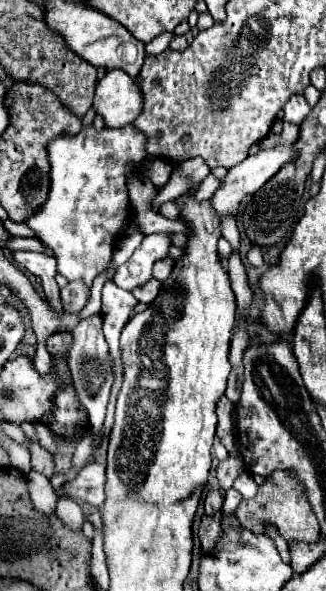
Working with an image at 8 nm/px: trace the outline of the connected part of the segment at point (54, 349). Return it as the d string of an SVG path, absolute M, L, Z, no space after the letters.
M66 333L66 337L58 337L58 335L54 335L54 337L50 337L50 339L46 341L46 349L48 349L50 355L56 355L58 351L68 353L70 343L72 343L72 335L70 335L70 333Z

